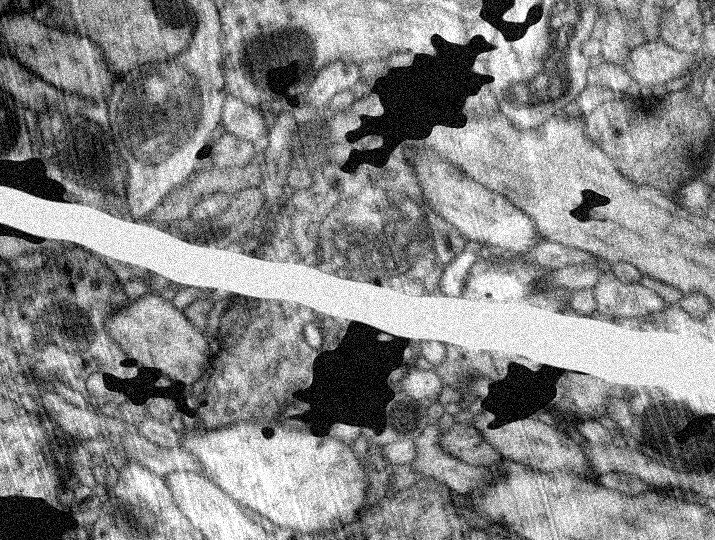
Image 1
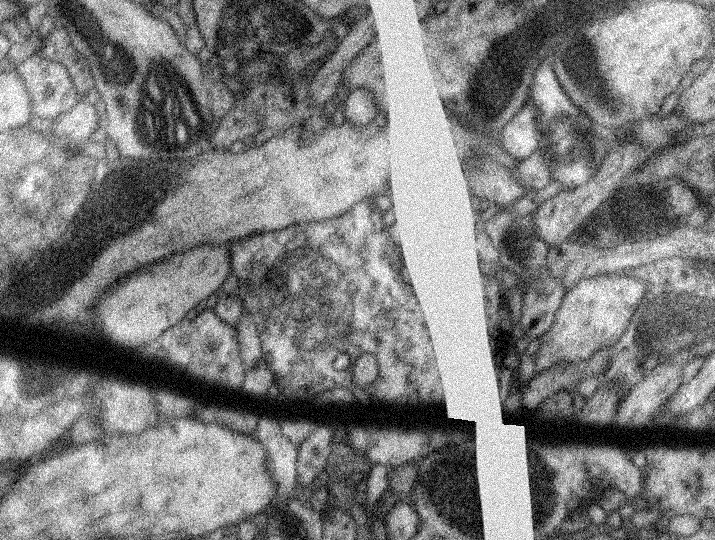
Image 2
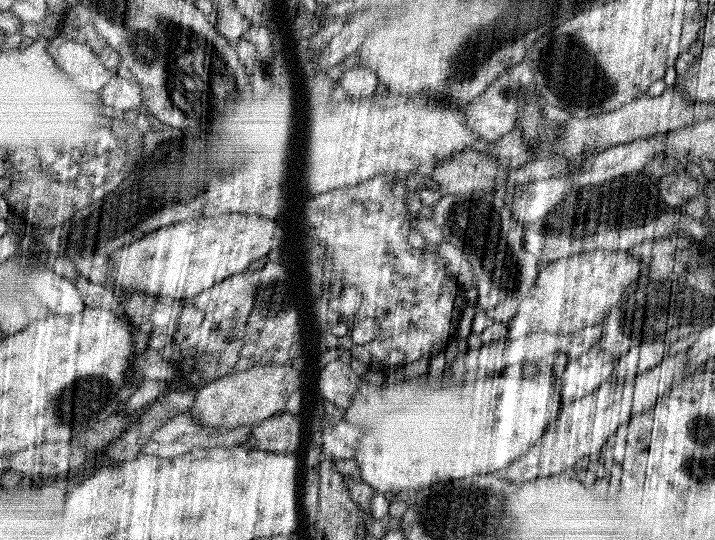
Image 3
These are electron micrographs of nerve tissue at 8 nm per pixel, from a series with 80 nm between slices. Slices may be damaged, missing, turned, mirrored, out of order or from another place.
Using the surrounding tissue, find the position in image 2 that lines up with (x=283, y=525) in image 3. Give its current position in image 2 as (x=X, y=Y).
(x=249, y=512)

